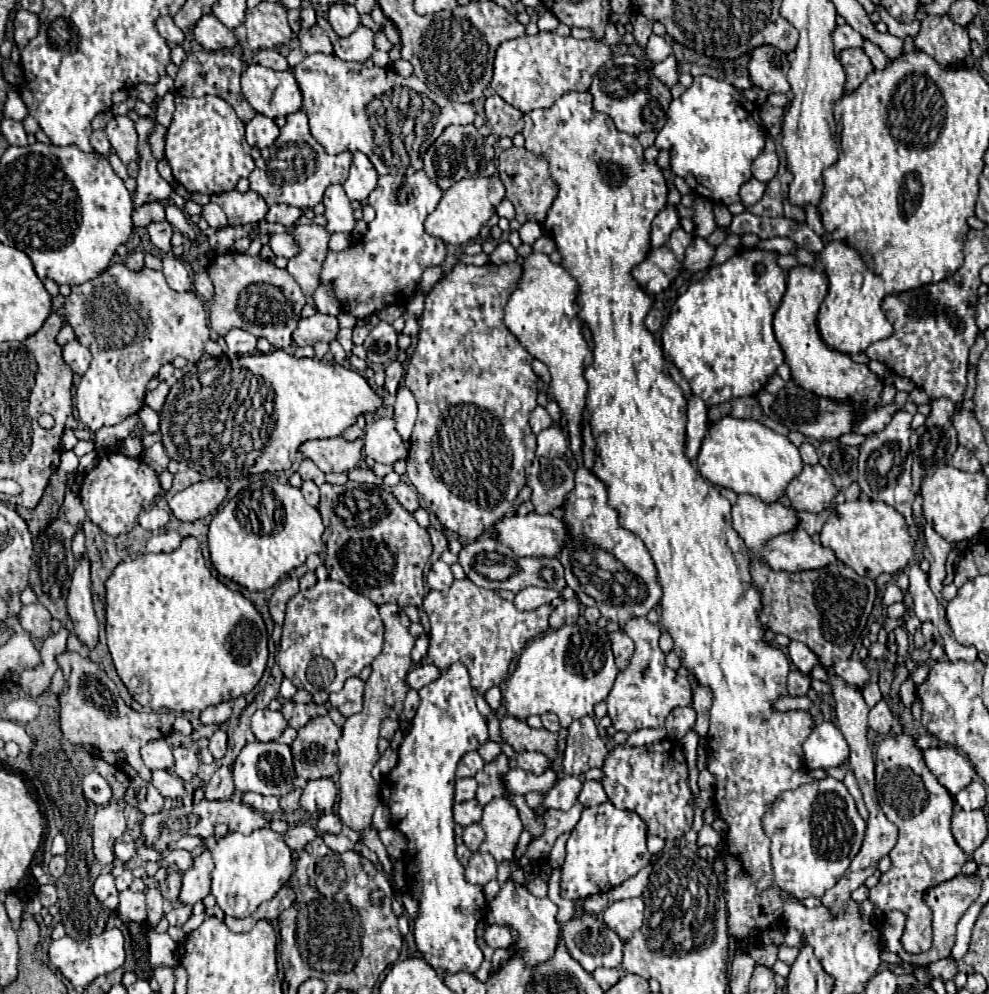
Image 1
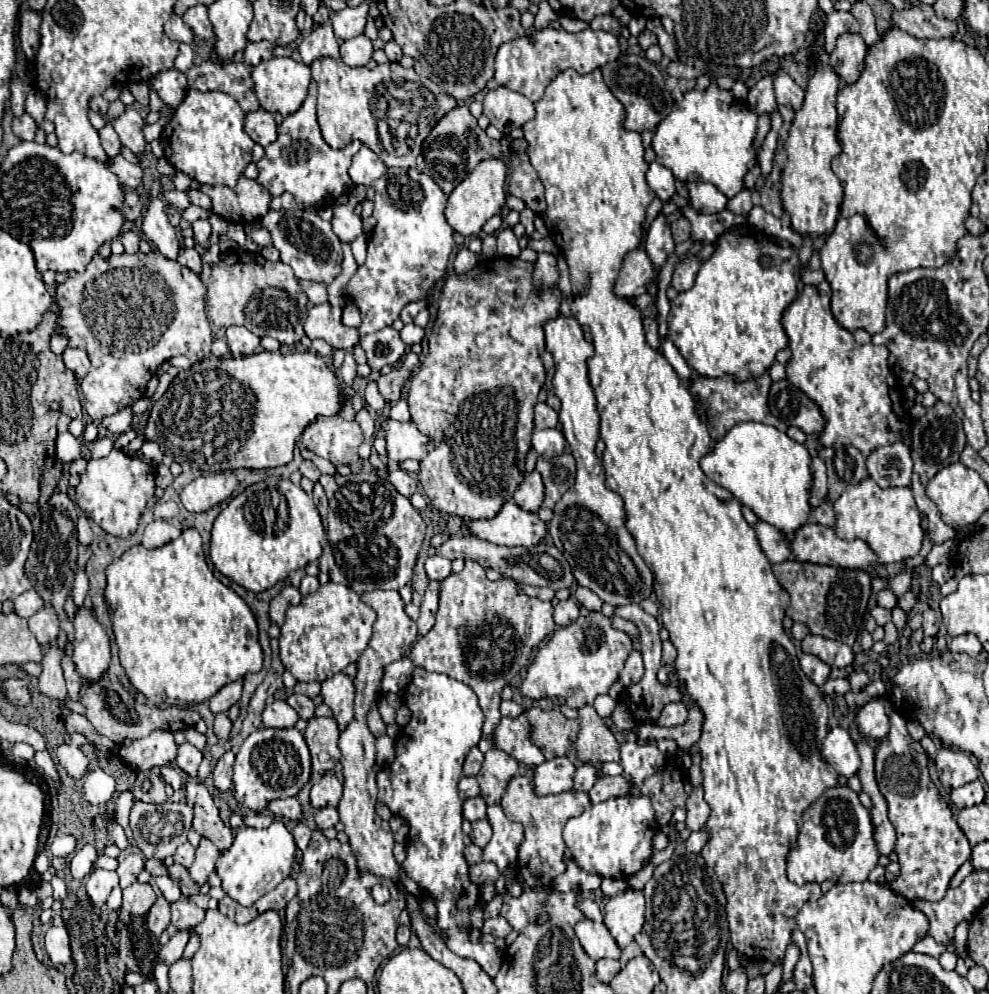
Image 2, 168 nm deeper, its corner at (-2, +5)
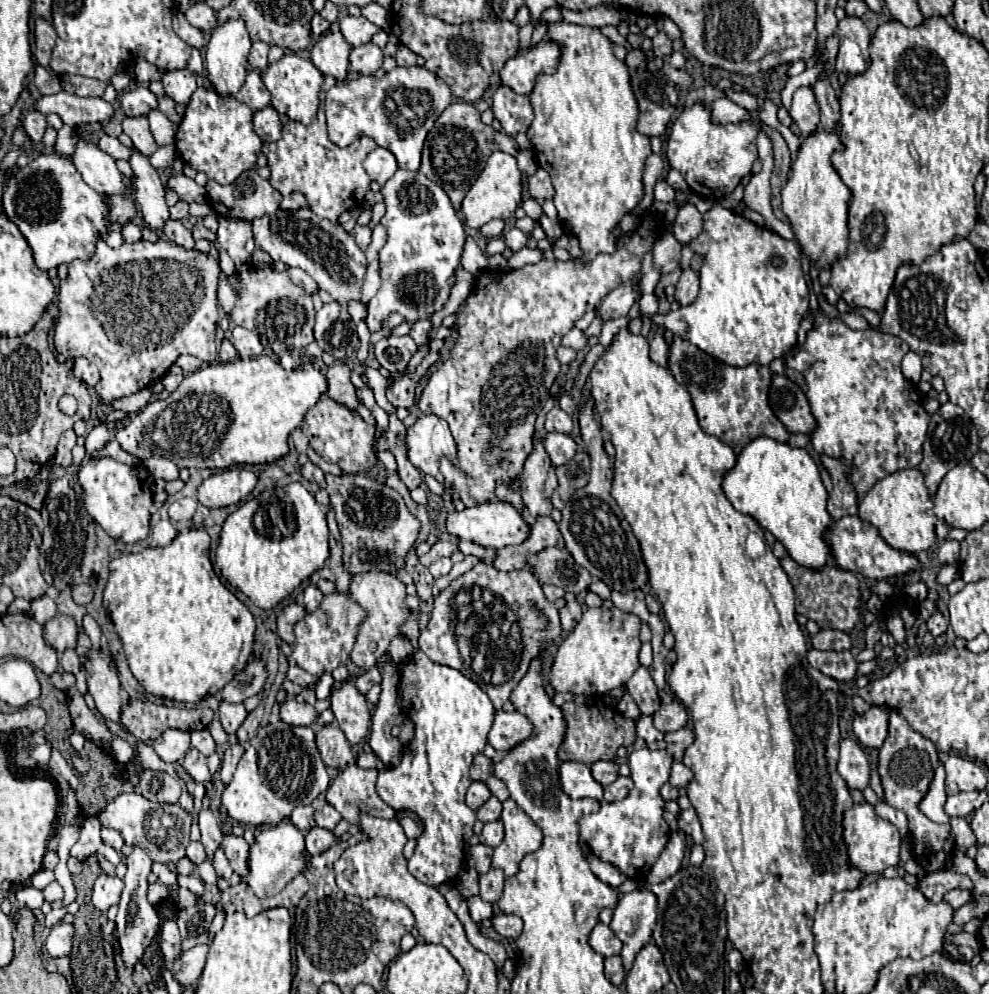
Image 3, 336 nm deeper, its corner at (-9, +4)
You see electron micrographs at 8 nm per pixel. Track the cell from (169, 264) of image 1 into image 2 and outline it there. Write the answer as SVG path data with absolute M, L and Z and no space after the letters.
M151 197L145 205L143 215L143 235L153 243L153 247L165 257L165 259L177 259L179 257L179 241L177 231L169 225L169 219L165 215L165 205L161 199Z

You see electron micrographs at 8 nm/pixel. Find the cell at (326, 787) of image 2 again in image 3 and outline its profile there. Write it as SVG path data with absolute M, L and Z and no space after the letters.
M352 764L332 780L326 792L326 800L348 820L350 834L360 832L360 812L376 818L396 818L394 808L390 808L376 792L376 776L378 770L366 770Z

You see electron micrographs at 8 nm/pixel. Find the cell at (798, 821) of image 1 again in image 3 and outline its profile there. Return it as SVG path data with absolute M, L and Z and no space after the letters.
M854 804L850 810L844 814L844 842L848 846L848 856L850 864L864 874L874 874L874 872L884 872L888 866L896 866L900 862L900 832L896 826L890 822L882 820L876 816L874 808L870 804Z

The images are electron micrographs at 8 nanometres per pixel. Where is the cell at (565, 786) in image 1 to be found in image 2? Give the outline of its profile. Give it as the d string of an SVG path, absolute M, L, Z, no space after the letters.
M589 763L579 765L575 771L575 777L573 777L573 791L587 793L593 787L595 779L597 779L597 769L593 765L589 765Z

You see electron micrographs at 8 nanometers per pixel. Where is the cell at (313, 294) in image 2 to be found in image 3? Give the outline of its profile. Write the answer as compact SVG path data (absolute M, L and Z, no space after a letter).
M288 268L288 272L290 272L290 280L292 280L294 284L302 286L308 294L312 294L312 292L316 292L316 290L318 290L316 282L314 282L306 272L302 272L300 268Z

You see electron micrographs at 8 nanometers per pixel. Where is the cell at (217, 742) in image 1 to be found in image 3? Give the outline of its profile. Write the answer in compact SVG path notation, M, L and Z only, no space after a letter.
M226 700L220 702L218 718L220 718L220 722L222 722L222 726L224 726L224 730L226 730L228 734L236 734L236 730L238 730L240 724L244 722L246 714L248 714L248 712L246 712L244 704L230 704L230 702L226 702Z

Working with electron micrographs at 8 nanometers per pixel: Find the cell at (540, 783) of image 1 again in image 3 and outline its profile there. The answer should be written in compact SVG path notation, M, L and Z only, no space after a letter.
M562 762L560 764L560 782L564 792L574 798L592 798L592 800L602 800L604 788L594 780L590 766L582 762Z

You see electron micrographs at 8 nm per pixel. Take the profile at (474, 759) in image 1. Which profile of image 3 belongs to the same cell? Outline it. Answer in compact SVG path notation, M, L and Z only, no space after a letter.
M478 754L470 766L470 778L484 782L490 776L490 764L492 764L490 758L486 758L484 754Z

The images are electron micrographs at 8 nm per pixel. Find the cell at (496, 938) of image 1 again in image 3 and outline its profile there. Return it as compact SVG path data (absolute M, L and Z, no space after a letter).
M500 914L492 918L492 924L496 928L498 934L502 934L504 938L516 940L522 934L522 918L520 916L508 916L508 914Z

